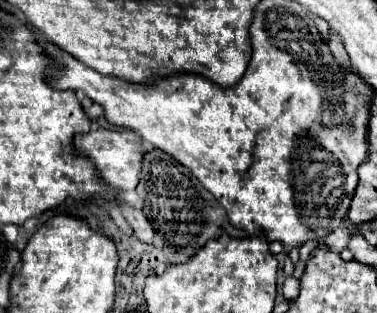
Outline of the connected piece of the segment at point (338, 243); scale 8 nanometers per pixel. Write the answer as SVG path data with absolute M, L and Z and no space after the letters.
M346 219L346 221L344 221L344 227L338 227L338 229L336 229L332 235L328 235L328 237L324 239L326 247L328 247L330 251L341 253L342 249L346 249L346 245L348 245L348 241L350 241L352 229L354 229L354 225L352 225L352 223Z

